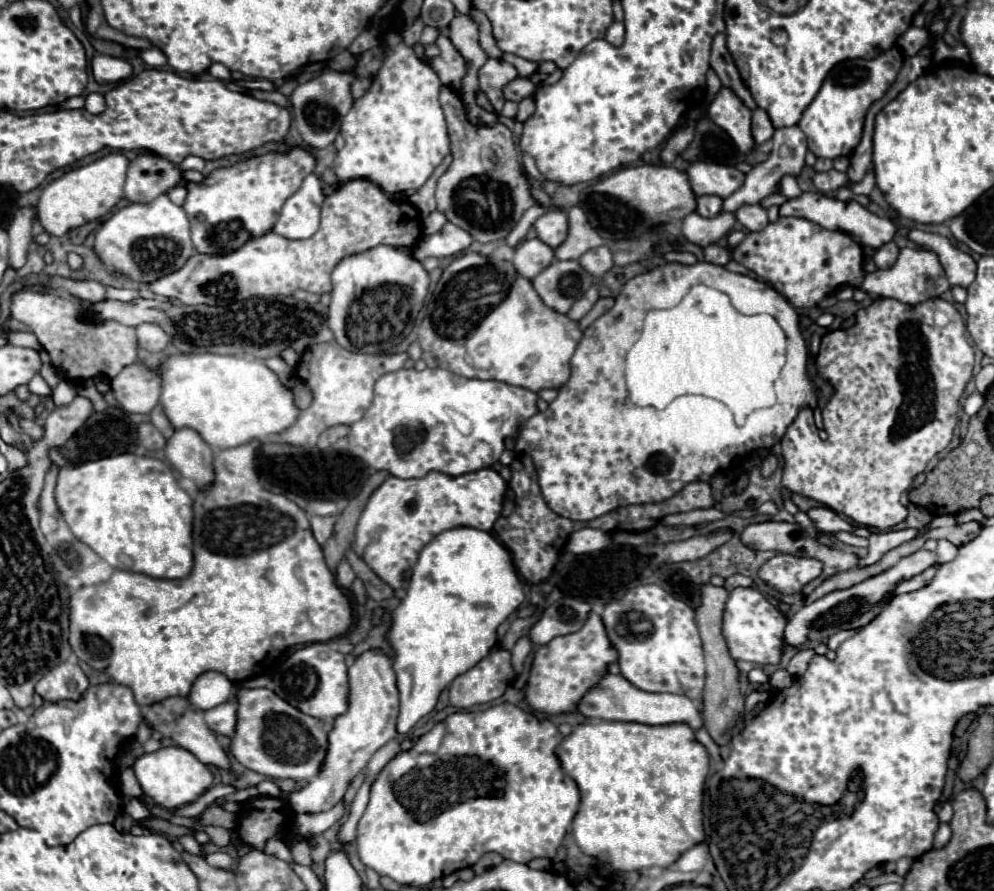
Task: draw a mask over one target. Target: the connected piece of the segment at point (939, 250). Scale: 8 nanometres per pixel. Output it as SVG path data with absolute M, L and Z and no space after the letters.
M909 229L907 237L921 249L933 251L939 257L941 267L951 287L967 289L975 281L975 271L977 271L975 259L969 253L957 249L947 237L937 235L937 233L927 233L921 229Z

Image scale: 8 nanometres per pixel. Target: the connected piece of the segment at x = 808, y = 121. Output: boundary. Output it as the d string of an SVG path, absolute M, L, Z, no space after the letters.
M893 47L871 61L853 59L853 61L839 63L831 69L817 97L803 111L803 117L799 121L799 127L807 135L809 149L815 153L815 157L837 159L841 155L849 157L853 153L853 149L857 147L861 139L863 119L865 119L867 109L871 107L873 101L885 95L885 91L895 81L901 65L903 65L903 53L897 47Z

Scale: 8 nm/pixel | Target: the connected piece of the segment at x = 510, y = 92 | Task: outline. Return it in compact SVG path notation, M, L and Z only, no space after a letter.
M517 77L515 81L511 81L505 89L503 89L503 95L507 101L515 101L515 103L521 103L523 99L527 97L533 97L537 85L531 81L531 79L523 79L523 77Z

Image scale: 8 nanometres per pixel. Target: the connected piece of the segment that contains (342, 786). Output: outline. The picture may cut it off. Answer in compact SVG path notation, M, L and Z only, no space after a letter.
M365 651L359 657L353 657L349 665L349 709L339 715L333 723L333 729L327 737L329 747L325 761L319 773L299 791L289 795L289 807L293 813L323 813L335 807L351 781L365 769L369 759L377 749L395 739L395 721L399 715L399 695L395 685L395 673L391 667L391 659L381 655L379 651Z

